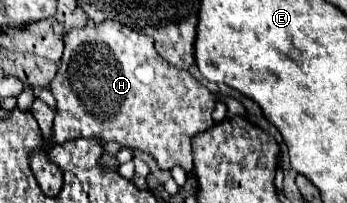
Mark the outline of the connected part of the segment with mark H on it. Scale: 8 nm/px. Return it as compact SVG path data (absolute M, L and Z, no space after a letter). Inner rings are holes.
M107 20L103 24L75 28L65 34L65 50L61 68L51 82L51 92L57 100L57 114L53 120L53 142L47 146L63 144L75 138L103 138L105 142L117 142L129 150L141 150L151 154L161 170L181 166L187 174L193 172L191 138L213 126L213 110L221 96L209 92L187 70L175 70L153 48L153 40L137 34L121 22Z

